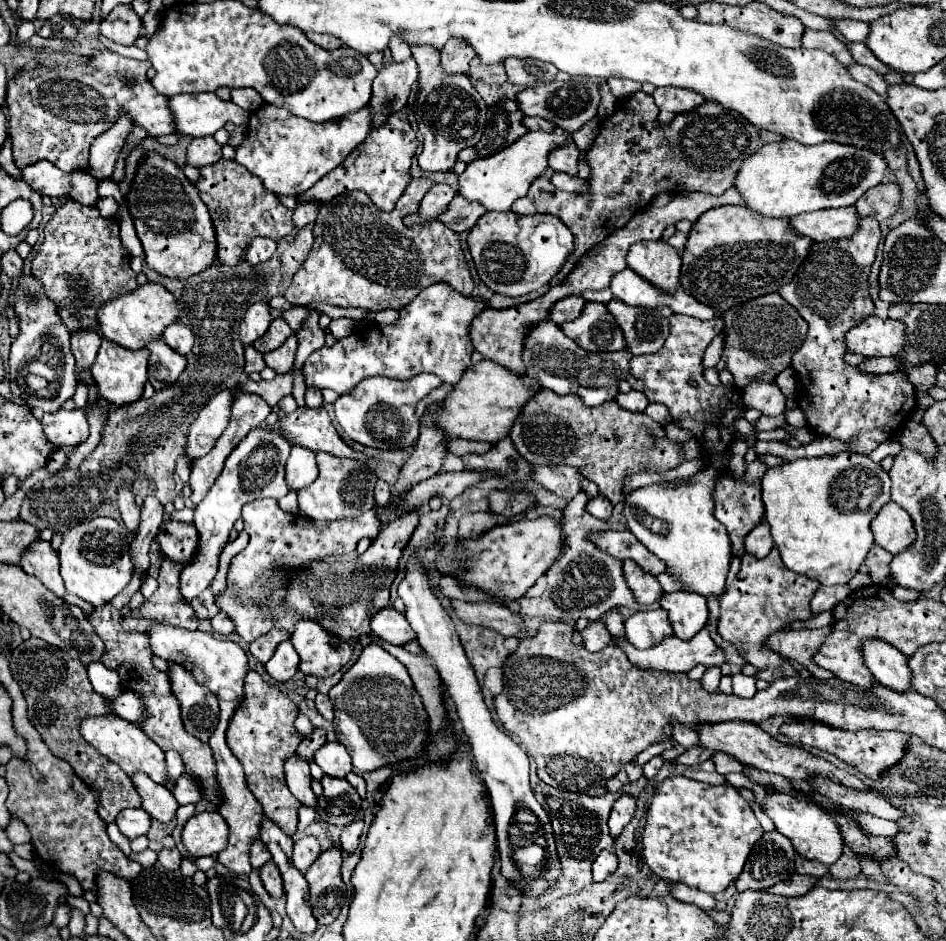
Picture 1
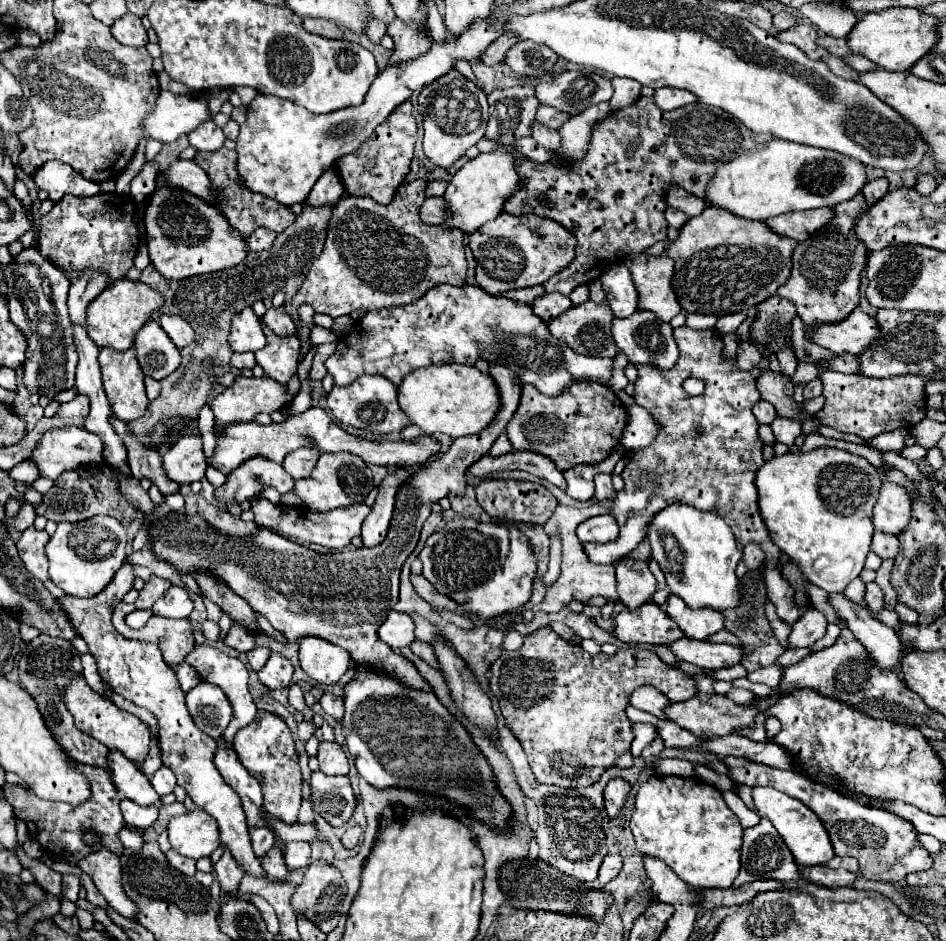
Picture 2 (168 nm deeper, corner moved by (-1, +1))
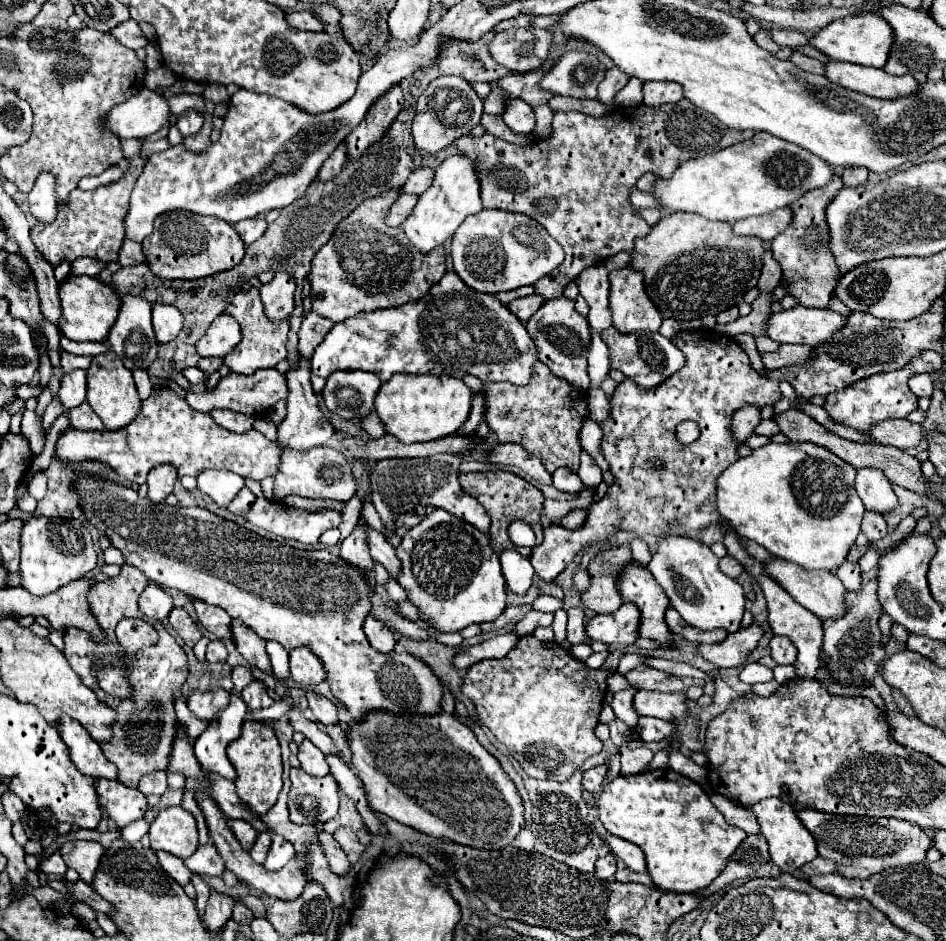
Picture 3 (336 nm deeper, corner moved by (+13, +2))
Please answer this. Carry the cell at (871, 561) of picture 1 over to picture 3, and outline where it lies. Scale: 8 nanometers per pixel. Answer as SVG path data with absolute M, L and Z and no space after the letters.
M866 511L866 513L864 513L864 519L862 519L862 531L866 533L866 537L868 537L870 541L884 539L886 533L888 533L884 515L878 513L878 511Z

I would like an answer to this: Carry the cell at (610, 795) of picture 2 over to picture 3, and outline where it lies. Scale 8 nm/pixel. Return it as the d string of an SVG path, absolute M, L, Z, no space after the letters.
M604 763L586 769L584 775L582 775L582 779L584 779L584 781L582 781L582 783L584 783L584 789L588 789L588 791L600 791L602 785L604 785L606 769L608 769L608 767L606 767Z

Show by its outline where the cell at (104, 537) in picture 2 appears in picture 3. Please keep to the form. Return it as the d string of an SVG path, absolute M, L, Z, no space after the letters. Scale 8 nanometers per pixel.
M32 517L20 535L20 575L22 587L34 595L48 595L70 581L84 577L96 567L96 551L90 533L76 519Z

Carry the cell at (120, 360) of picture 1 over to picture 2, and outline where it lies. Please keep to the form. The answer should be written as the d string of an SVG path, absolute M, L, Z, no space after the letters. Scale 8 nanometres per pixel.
M102 348L98 360L104 390L114 416L124 422L140 418L148 406L148 398L144 392L144 374L136 360L136 350L128 348L118 352L112 348Z

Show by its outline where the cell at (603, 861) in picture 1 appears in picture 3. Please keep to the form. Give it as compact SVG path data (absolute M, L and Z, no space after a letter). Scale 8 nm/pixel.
M604 855L596 861L596 875L600 879L614 879L616 873L616 857L614 855Z

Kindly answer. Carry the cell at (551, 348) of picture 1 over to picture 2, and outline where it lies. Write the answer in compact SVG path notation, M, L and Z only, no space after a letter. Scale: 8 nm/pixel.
M438 284L430 288L416 304L408 304L394 310L374 310L368 312L360 322L354 324L354 330L338 342L336 352L324 362L328 374L334 378L334 384L348 386L356 378L364 374L380 374L388 378L392 384L400 384L408 372L418 368L428 368L430 364L476 364L478 358L486 358L488 362L502 362L508 366L524 384L536 386L540 392L548 396L560 396L572 382L600 382L608 384L614 372L614 358L600 358L600 356L584 356L574 352L568 344L556 340L548 324L540 320L528 304L512 302L504 296L490 296L478 286L448 286Z

